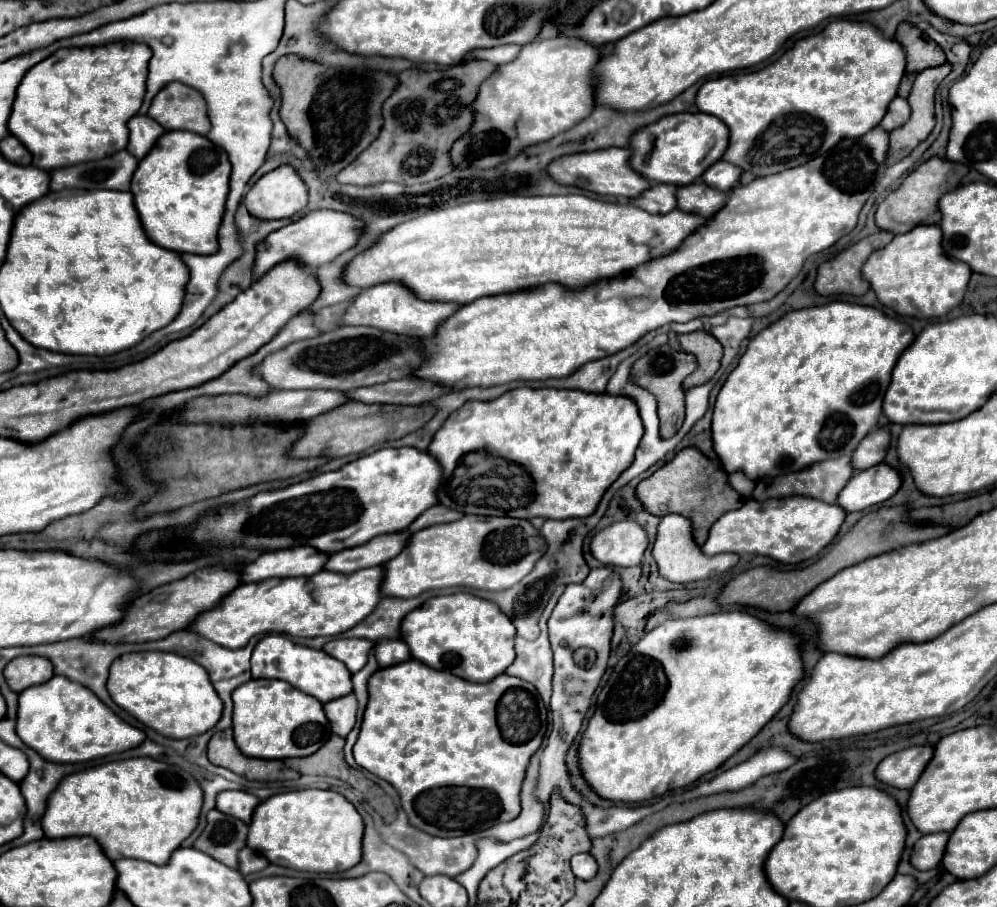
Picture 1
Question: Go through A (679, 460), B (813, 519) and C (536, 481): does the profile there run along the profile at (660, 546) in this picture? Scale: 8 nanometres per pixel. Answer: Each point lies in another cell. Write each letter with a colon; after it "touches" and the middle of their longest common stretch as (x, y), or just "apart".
A: touches (690, 524)
B: touches (718, 553)
C: apart

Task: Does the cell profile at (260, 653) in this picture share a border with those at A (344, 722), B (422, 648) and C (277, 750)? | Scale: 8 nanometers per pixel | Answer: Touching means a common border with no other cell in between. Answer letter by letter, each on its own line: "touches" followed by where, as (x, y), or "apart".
A: touches (337, 697)
B: apart
C: touches (291, 685)

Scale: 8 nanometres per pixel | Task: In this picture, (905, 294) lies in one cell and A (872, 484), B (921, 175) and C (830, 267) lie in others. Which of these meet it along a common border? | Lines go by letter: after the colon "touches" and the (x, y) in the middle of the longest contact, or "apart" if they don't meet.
A: apart
B: touches (915, 228)
C: touches (867, 260)

